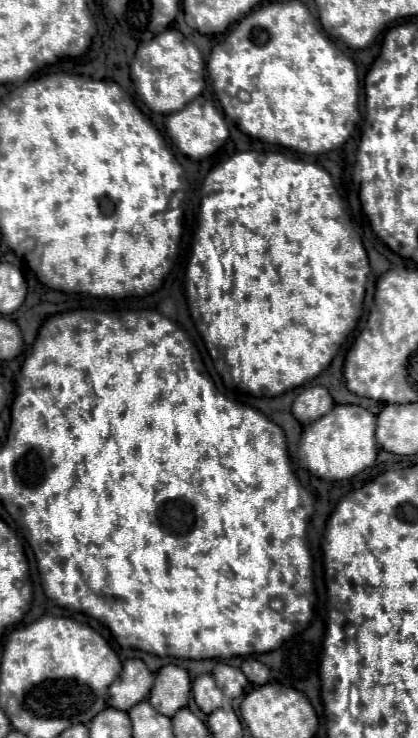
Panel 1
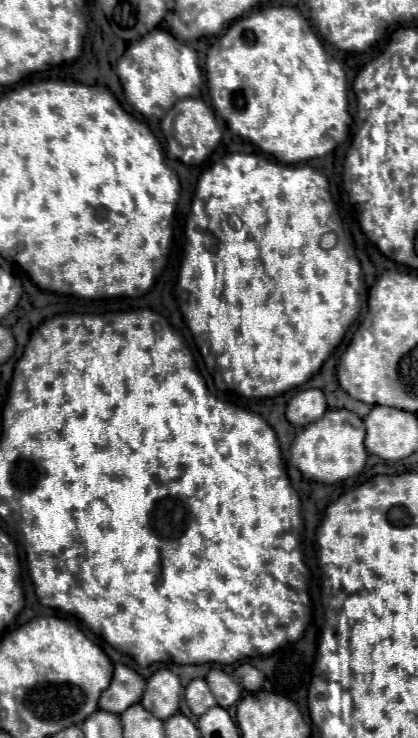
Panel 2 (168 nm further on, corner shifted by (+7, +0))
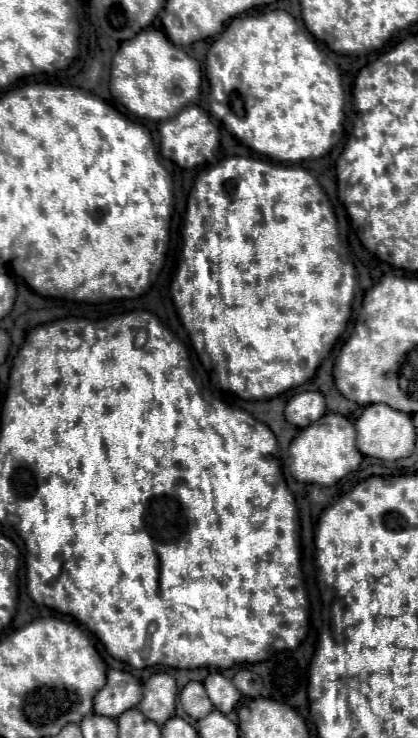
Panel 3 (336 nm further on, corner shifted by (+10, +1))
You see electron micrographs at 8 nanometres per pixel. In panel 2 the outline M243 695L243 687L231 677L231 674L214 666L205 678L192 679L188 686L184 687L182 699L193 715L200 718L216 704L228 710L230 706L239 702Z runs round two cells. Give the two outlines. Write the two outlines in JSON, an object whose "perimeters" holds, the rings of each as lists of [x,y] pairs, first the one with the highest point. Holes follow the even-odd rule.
{"perimeters":[[[[217,666],[210,669],[205,678],[210,692],[216,698],[217,705],[226,710],[239,702],[244,695],[243,687],[231,677],[231,674],[225,673]]],[[[201,677],[192,679],[188,686],[184,687],[182,699],[185,700],[196,718],[200,718],[217,704],[216,698],[210,692],[206,678]]]]}

